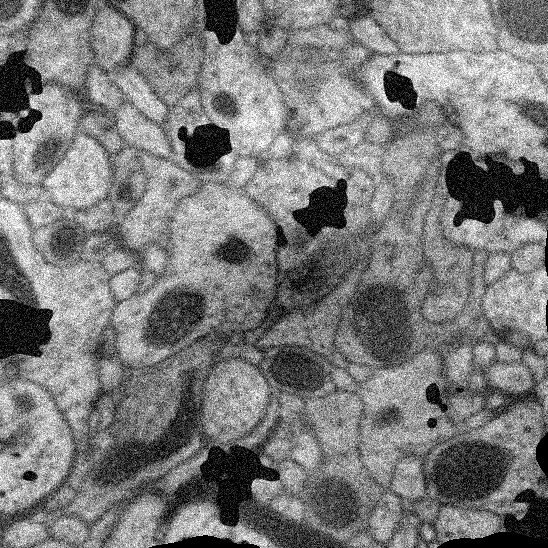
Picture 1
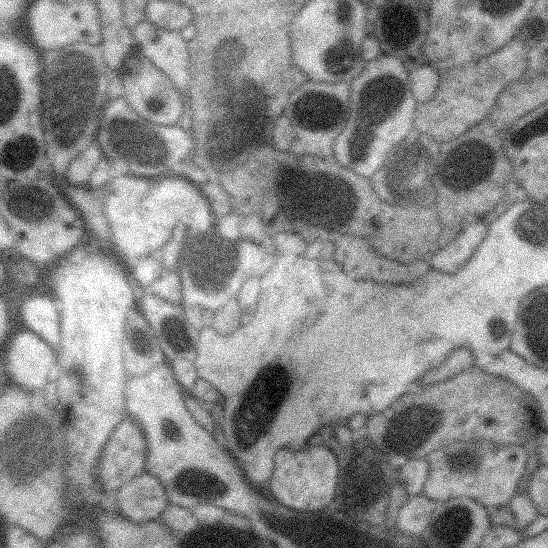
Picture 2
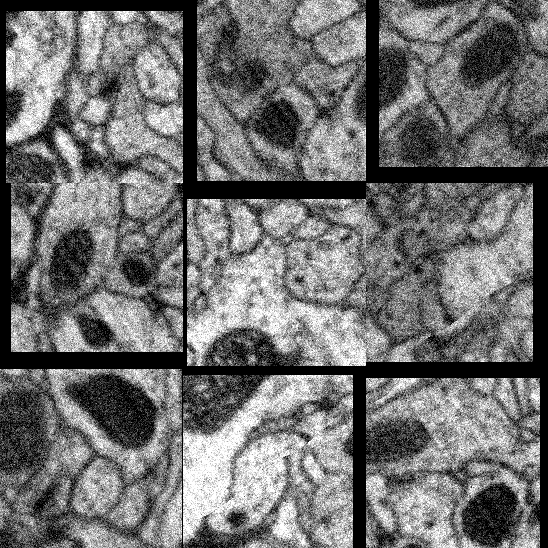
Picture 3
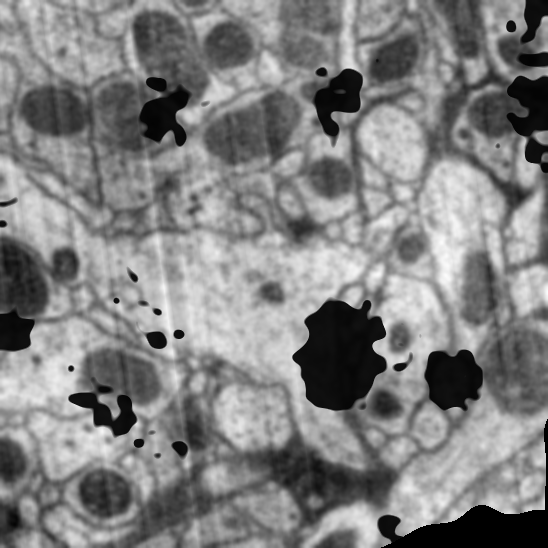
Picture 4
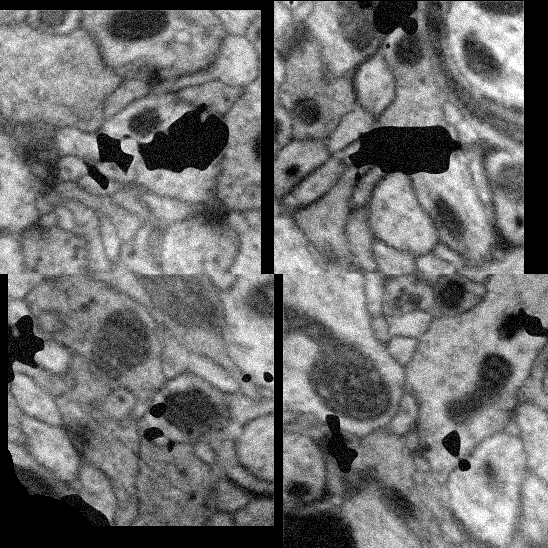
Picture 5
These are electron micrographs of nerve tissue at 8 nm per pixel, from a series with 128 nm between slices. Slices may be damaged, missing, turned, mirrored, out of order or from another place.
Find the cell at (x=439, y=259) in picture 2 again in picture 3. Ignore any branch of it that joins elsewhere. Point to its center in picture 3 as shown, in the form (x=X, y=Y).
(x=488, y=221)

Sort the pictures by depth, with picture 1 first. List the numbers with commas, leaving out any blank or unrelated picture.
1, 5, 3, 4, 2

